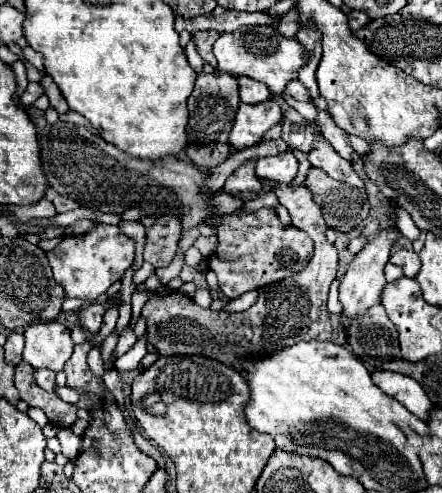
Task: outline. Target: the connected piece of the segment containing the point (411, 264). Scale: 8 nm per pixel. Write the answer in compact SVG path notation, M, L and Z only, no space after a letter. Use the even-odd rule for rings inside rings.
M401 248L401 250L397 250L395 254L391 254L391 262L397 264L397 266L401 266L401 268L403 268L403 274L405 274L407 278L415 278L417 270L421 268L421 262L419 262L417 252L411 252L411 250L407 250L407 248Z

